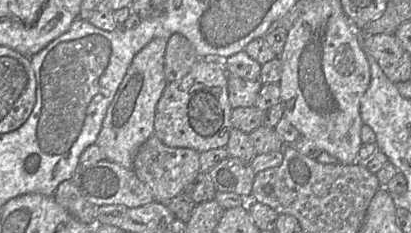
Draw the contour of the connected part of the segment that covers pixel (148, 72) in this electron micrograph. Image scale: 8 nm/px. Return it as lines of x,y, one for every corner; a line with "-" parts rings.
155,38
133,58
104,117
95,145
99,146
106,160
132,169
139,147
154,134
156,105
167,85
164,75
164,53
167,39

